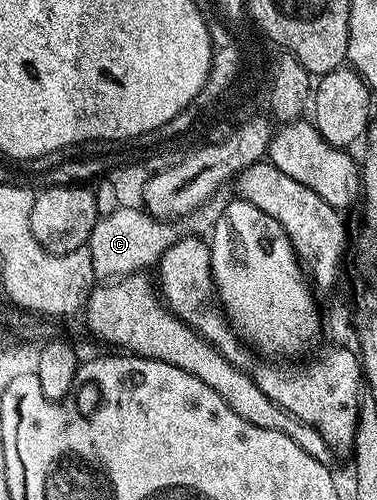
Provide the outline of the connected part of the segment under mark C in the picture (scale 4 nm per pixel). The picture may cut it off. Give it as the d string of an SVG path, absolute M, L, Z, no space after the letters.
M229 183L221 186L207 203L198 206L189 216L182 216L175 221L155 219L153 215L147 214L143 208L136 205L119 205L112 213L99 216L87 243L97 280L114 281L137 274L145 270L146 265L155 266L162 259L164 252L182 239L209 239L215 233L216 222L220 221L224 210L236 198L237 186Z

